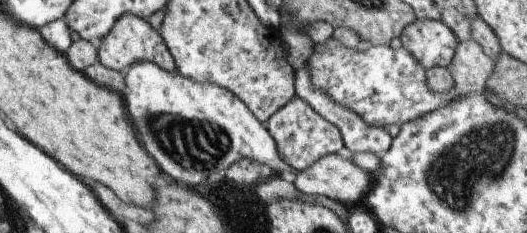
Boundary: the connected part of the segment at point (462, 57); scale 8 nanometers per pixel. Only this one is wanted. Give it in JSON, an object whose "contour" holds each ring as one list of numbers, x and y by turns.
{"contour":[[472,39,457,41,452,62,447,66,458,94,482,93,493,68,493,60]]}

